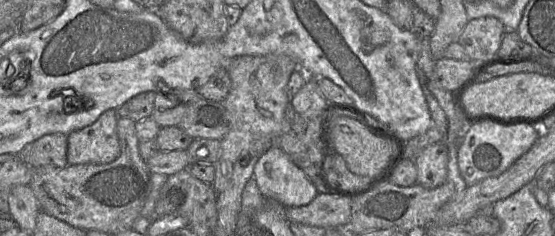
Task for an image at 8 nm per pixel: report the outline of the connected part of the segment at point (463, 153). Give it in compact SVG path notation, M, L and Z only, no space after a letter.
M482 122L467 128L464 141L457 151L458 167L466 184L470 186L502 174L532 147L538 138L538 131L531 123L499 125Z

